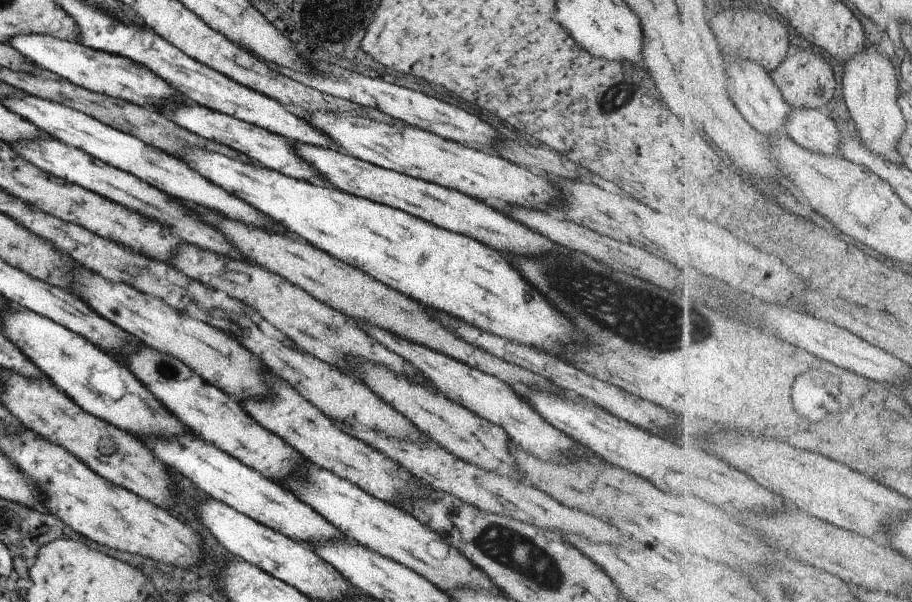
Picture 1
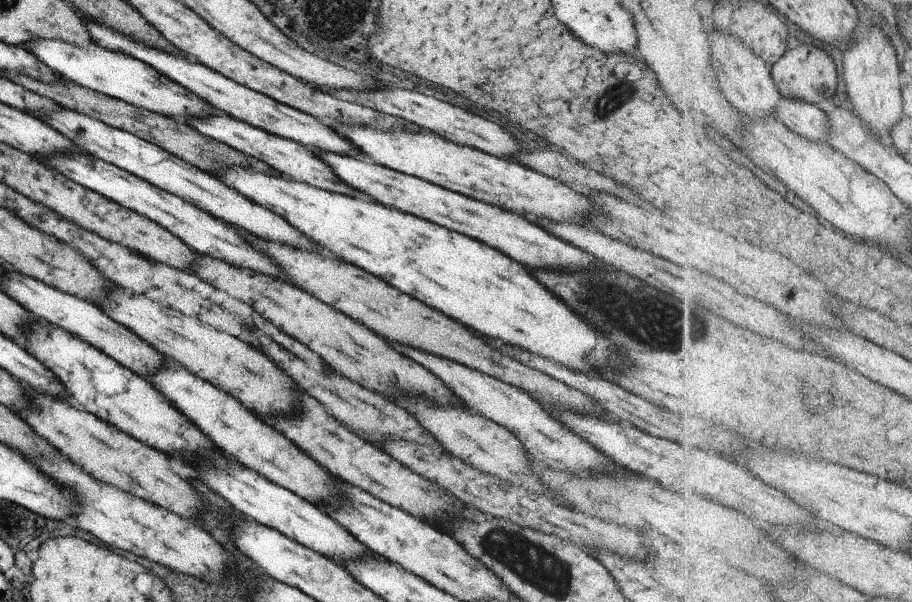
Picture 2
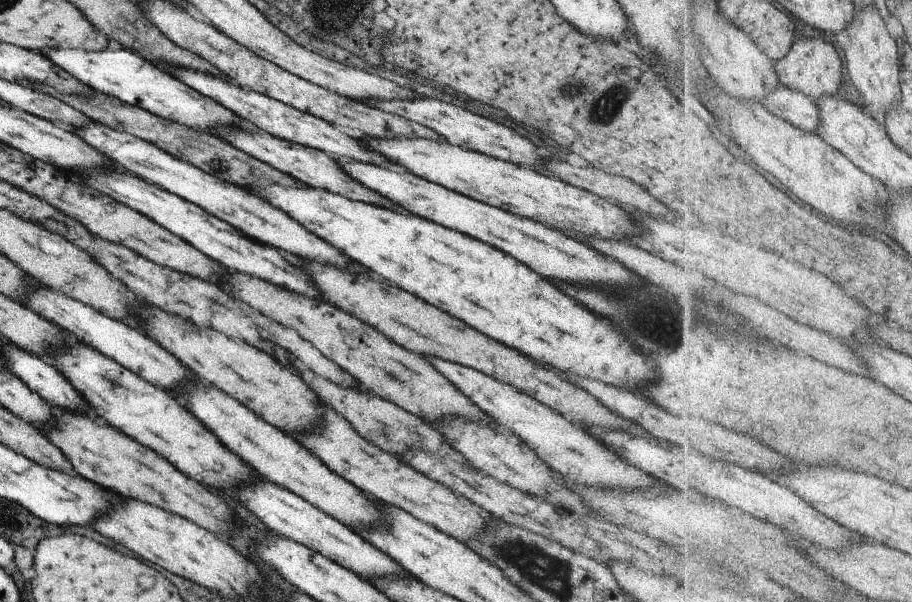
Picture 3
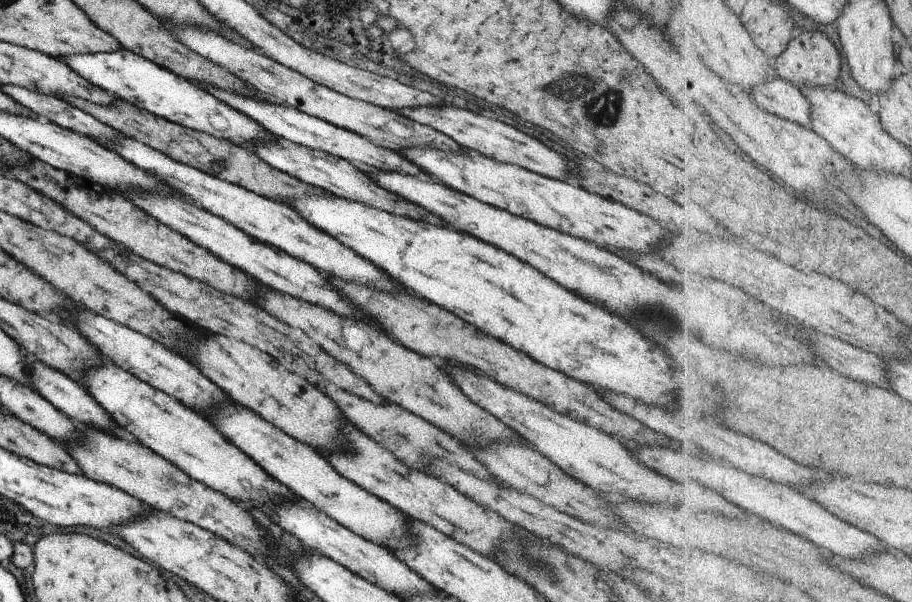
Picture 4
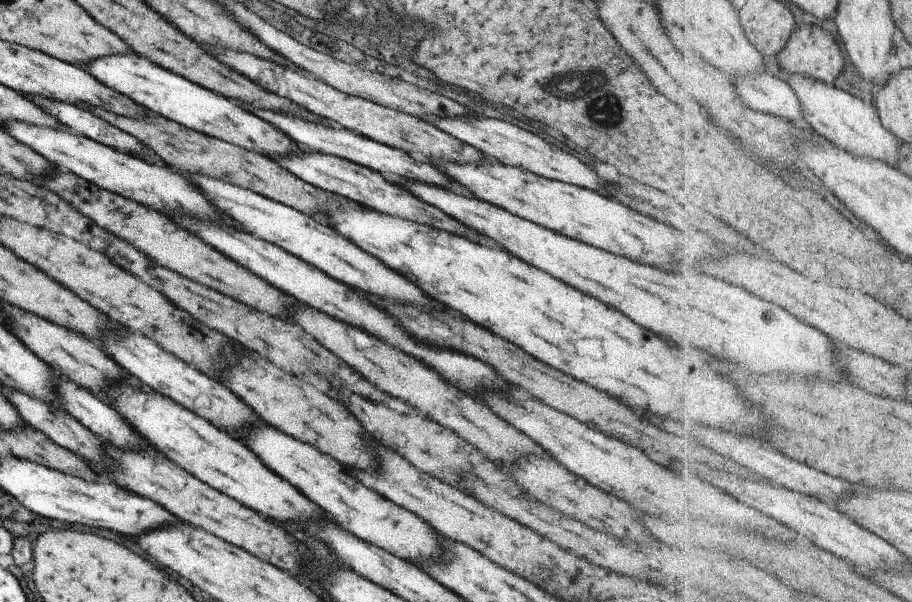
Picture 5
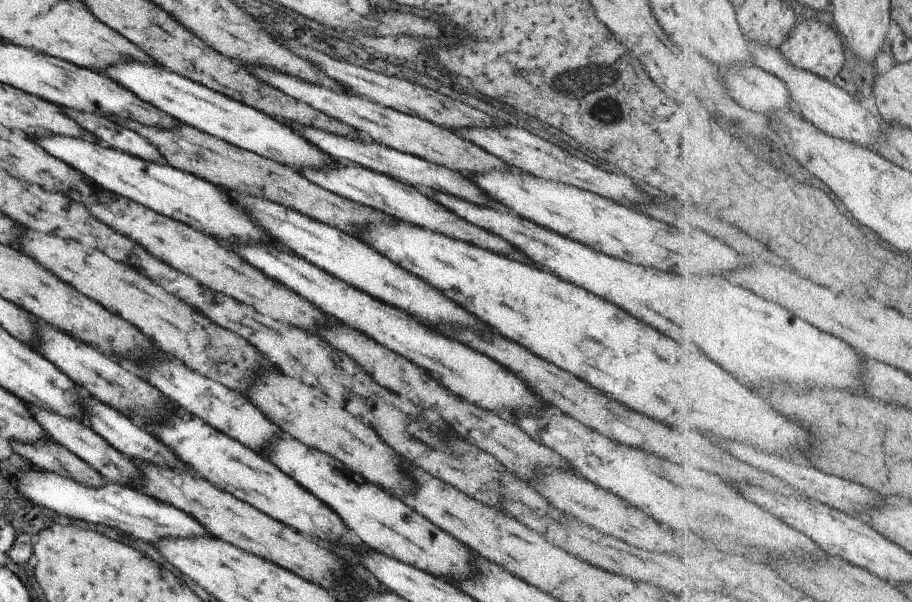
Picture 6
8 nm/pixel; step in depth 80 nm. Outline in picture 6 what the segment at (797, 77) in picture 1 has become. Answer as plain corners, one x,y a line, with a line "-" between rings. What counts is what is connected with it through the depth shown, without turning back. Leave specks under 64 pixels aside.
813,17
807,18
798,24
785,39
780,49
790,60
790,63
793,63
796,67
814,72
829,80
832,80
841,72
841,68
847,60
845,58
845,48
843,48
843,36
824,21

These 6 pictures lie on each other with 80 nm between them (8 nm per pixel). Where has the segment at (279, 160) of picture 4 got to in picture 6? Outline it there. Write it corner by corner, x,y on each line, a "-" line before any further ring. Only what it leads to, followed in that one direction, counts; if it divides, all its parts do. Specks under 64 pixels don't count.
338,160
333,165
326,165
321,169
304,168
297,169
297,172
301,173
309,182
315,183
329,192
384,212
397,221
415,225
434,233
444,234
452,239
469,242
469,244
483,250
490,250
498,255
521,258
521,253
515,250
514,246
511,246
506,240
459,218
450,210
436,203
435,199
432,199
422,190
373,172
365,167

